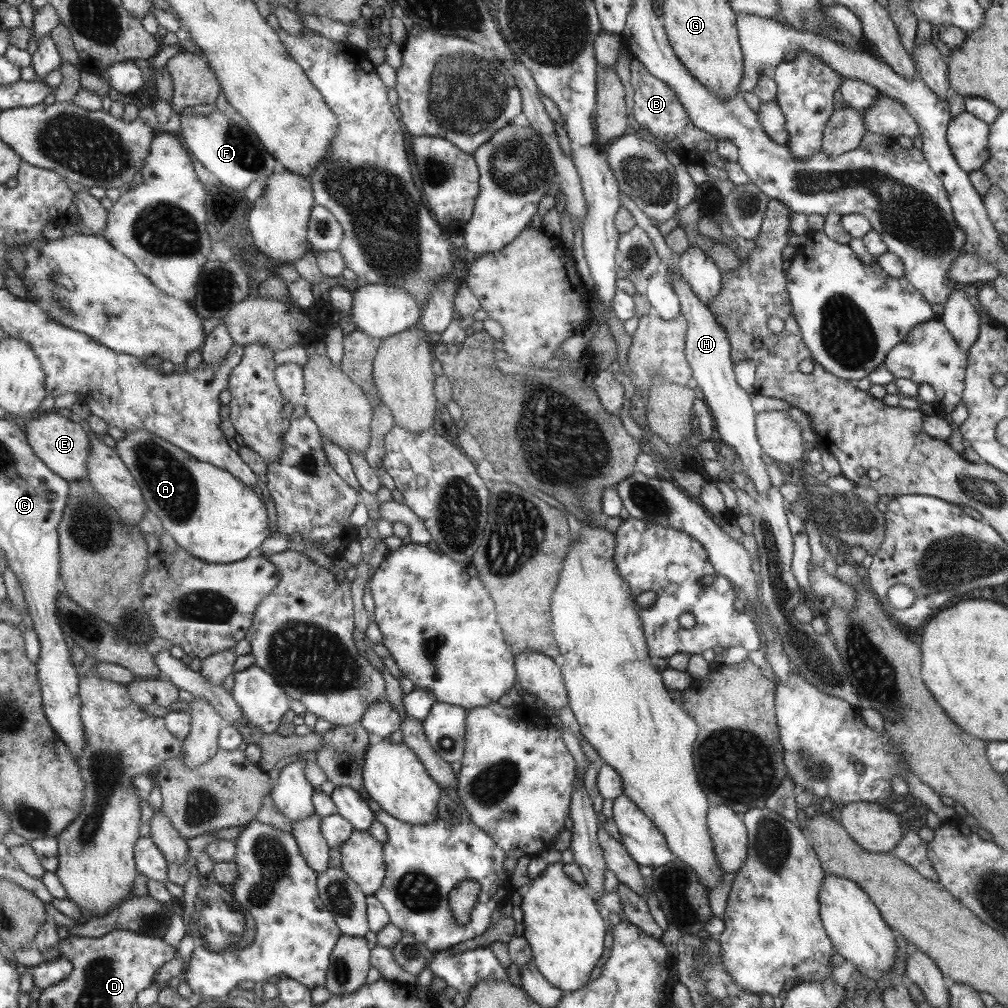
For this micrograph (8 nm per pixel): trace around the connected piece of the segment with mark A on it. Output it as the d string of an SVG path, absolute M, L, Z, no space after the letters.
M146 430L126 432L116 448L133 473L134 480L141 485L149 509L162 521L164 531L168 531L178 547L210 564L230 564L246 558L254 548L258 548L268 539L270 526L264 502L254 494L254 490L246 488L246 484L238 480L233 473L200 461L178 448L178 445L170 444L170 441L158 438Z

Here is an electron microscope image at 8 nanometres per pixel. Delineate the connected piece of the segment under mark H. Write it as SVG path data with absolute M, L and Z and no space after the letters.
M664 271L668 280L670 280L670 284L672 284L672 288L674 288L674 292L678 294L681 314L689 321L685 354L690 368L694 371L694 380L698 383L697 390L706 401L706 405L708 405L708 409L714 417L720 438L736 450L738 458L740 457L740 460L742 460L742 470L752 479L758 494L766 495L768 489L772 487L772 482L768 474L767 464L762 461L764 449L757 435L757 412L752 407L750 393L737 384L735 364L733 357L730 356L731 346L728 333L724 331L722 324L718 323L714 313L710 311L709 305L698 299L698 295L692 291L690 283L682 277L680 271L678 273Z

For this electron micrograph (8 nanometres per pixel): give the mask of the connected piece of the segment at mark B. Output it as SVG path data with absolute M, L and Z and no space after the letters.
M632 58L630 68L630 82L635 90L634 101L636 102L633 113L634 120L642 129L647 130L654 138L664 142L687 165L702 167L709 164L716 166L716 168L720 168L728 174L728 180L733 182L734 185L749 183L749 177L744 173L738 162L730 164L720 156L717 151L717 138L713 134L697 128L690 121L689 114L682 101L679 100L677 93L669 85L652 75L649 69L636 59Z

